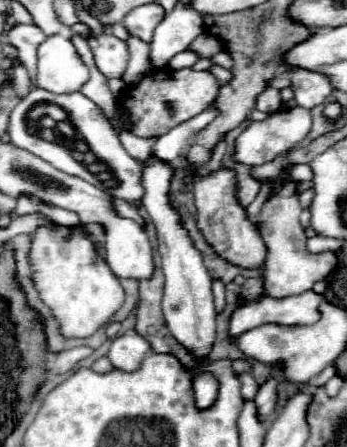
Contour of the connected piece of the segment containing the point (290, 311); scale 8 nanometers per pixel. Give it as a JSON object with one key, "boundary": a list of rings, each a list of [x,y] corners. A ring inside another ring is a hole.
{"boundary":[[[305,291],[285,299],[261,297],[251,301],[249,305],[241,305],[235,309],[229,327],[229,341],[235,343],[243,331],[255,329],[265,323],[277,325],[311,325],[319,319],[319,303],[323,301],[321,295],[313,291]]]}

